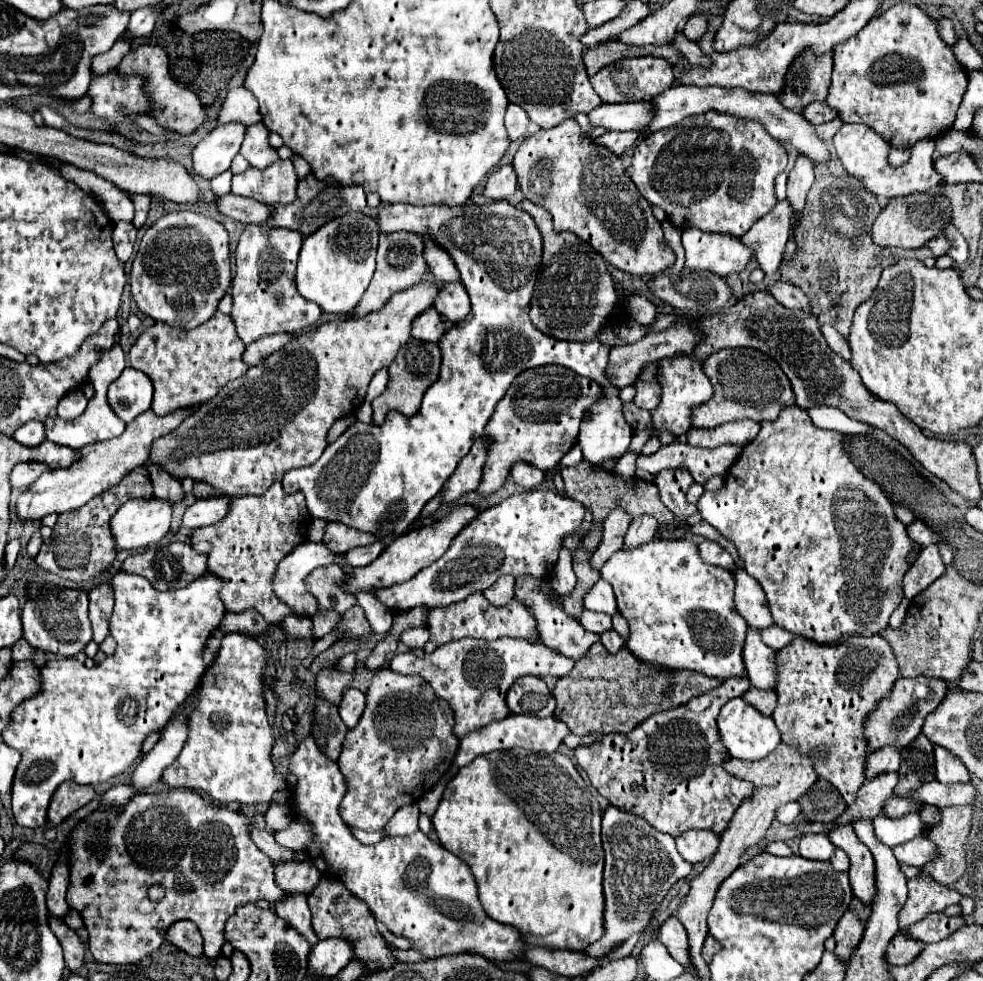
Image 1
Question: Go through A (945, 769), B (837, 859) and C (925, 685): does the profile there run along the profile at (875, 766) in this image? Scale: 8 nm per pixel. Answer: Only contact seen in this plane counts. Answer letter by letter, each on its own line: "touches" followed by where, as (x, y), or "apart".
A: apart
B: apart
C: touches (884, 746)

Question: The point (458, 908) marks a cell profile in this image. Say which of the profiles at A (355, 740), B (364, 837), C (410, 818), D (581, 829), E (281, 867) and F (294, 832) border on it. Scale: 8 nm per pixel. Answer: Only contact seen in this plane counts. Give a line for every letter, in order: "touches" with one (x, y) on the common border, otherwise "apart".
A: touches (343, 795)
B: touches (362, 842)
C: touches (402, 835)
D: touches (478, 898)
E: touches (316, 867)
F: touches (308, 825)

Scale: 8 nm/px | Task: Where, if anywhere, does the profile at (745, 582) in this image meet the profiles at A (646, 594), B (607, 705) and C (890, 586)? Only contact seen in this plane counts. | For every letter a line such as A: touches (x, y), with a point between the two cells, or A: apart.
A: touches (732, 601)
B: apart
C: touches (762, 589)

